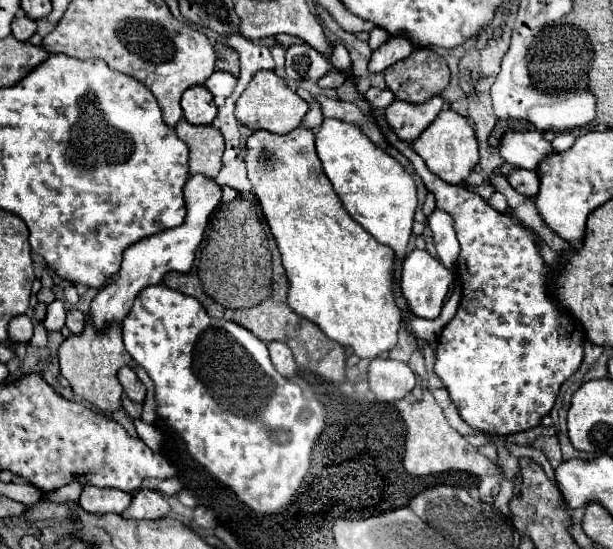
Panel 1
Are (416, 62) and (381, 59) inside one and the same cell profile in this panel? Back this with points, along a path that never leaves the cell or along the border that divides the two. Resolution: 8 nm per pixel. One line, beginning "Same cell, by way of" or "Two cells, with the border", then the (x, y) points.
Two cells, with the border (383, 72), (392, 64), (405, 60), (415, 50), (415, 47)

